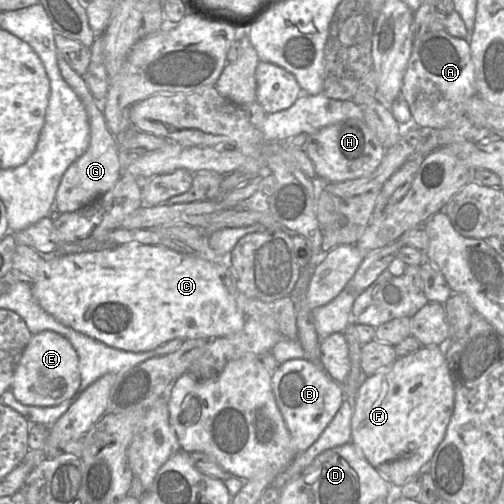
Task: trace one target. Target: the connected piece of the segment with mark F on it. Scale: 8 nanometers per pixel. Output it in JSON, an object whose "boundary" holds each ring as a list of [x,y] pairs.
{"boundary":[[[444,345],[426,346],[398,357],[387,368],[368,376],[354,399],[351,442],[392,487],[401,488],[409,479],[418,478],[445,436],[453,414],[455,390],[444,351]]]}

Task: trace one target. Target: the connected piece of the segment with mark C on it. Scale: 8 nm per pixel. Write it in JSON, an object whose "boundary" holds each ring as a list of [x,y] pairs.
{"boundary":[[[139,242],[115,249],[45,256],[45,270],[31,286],[39,305],[56,320],[108,346],[130,352],[153,350],[173,339],[211,340],[232,335],[243,329],[246,319],[226,288],[218,263]]]}

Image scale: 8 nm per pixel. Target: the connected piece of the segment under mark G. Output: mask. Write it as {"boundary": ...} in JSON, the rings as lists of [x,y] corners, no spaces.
{"boundary":[[[60,54],[58,66],[64,80],[82,101],[90,126],[90,143],[87,150],[67,168],[56,192],[54,211],[66,213],[81,209],[110,190],[121,177],[123,169],[116,137],[108,129],[102,108],[96,104],[83,76],[76,73]]]}

